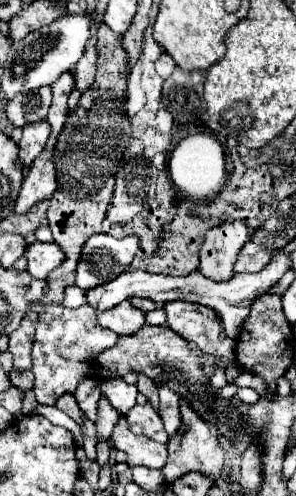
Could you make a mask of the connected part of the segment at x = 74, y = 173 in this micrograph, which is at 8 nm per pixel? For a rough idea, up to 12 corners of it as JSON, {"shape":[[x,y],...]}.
{"shape":[[98,31],[94,85],[54,149],[46,217],[66,261],[48,277],[62,303],[86,239],[102,233],[118,161],[128,55]]}

